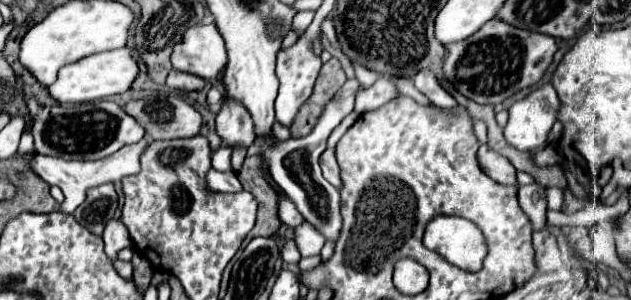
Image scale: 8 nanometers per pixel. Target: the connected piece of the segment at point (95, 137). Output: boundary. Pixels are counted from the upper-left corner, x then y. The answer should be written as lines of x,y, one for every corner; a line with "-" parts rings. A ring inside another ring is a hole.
28,100
30,114
34,118
34,144
38,154
46,156
56,156
64,160
100,160
122,146
136,144
146,136
146,130
124,112
122,106
110,100
94,100
78,106
68,106
68,104
56,104
52,108
38,106
36,100

